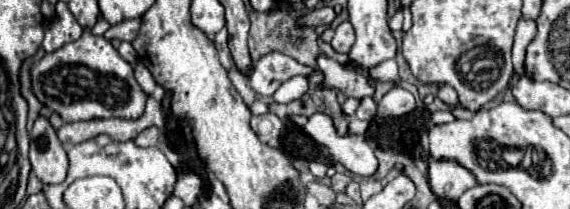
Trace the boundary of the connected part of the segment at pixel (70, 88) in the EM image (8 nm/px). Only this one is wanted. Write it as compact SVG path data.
M89 28L75 42L45 54L31 68L31 88L37 100L51 112L57 112L63 122L81 122L97 118L137 120L145 110L147 94L135 80L133 66L123 60L117 48L105 36L95 36Z

